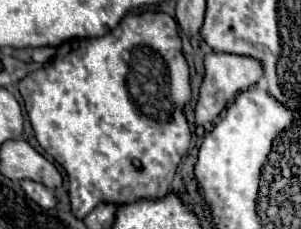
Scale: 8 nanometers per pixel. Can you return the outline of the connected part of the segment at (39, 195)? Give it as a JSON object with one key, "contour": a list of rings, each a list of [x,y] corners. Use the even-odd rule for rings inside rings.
{"contour":[[[23,180],[23,182],[21,182],[21,188],[23,188],[25,194],[27,194],[33,202],[37,202],[41,208],[55,208],[55,206],[57,206],[55,194],[53,194],[49,188],[45,188],[43,184],[31,182],[31,180]]]}

